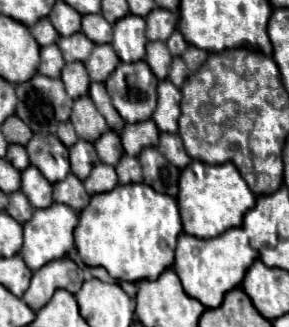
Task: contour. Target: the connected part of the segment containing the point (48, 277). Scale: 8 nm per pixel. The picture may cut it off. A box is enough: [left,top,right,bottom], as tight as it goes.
[22,257,84,309]

